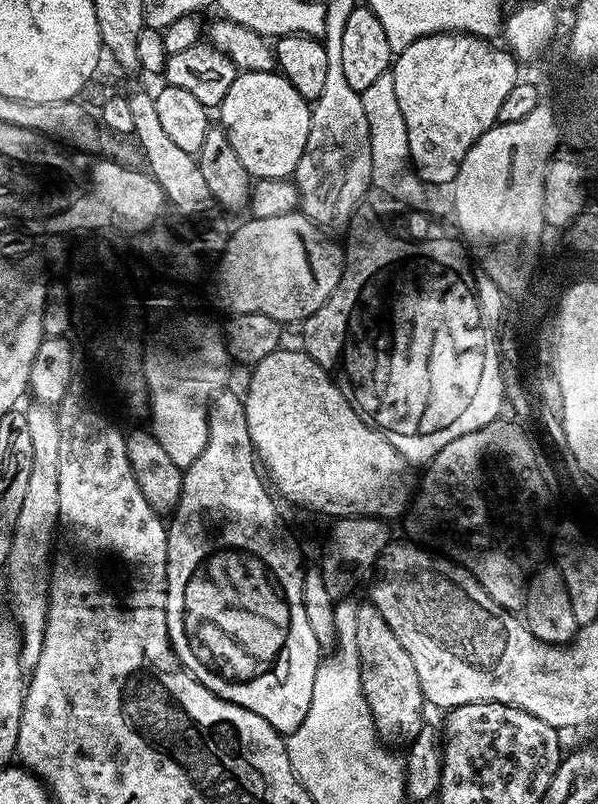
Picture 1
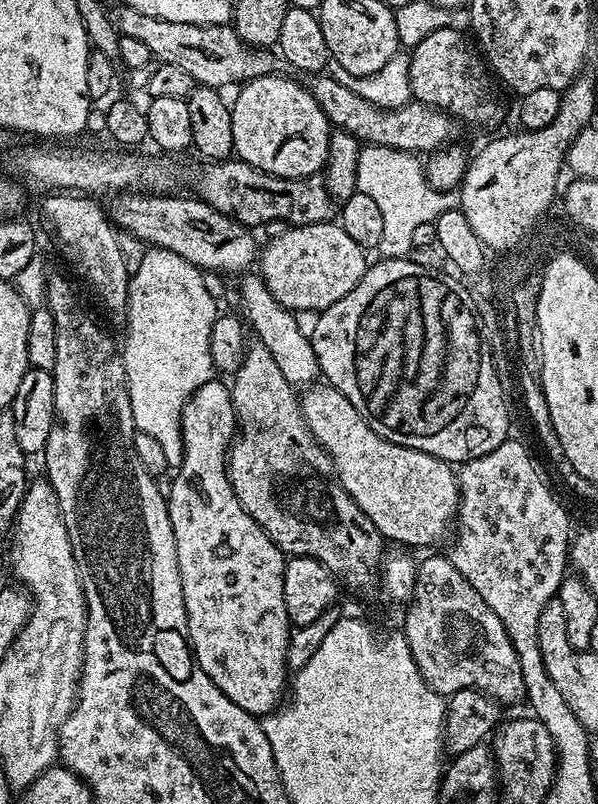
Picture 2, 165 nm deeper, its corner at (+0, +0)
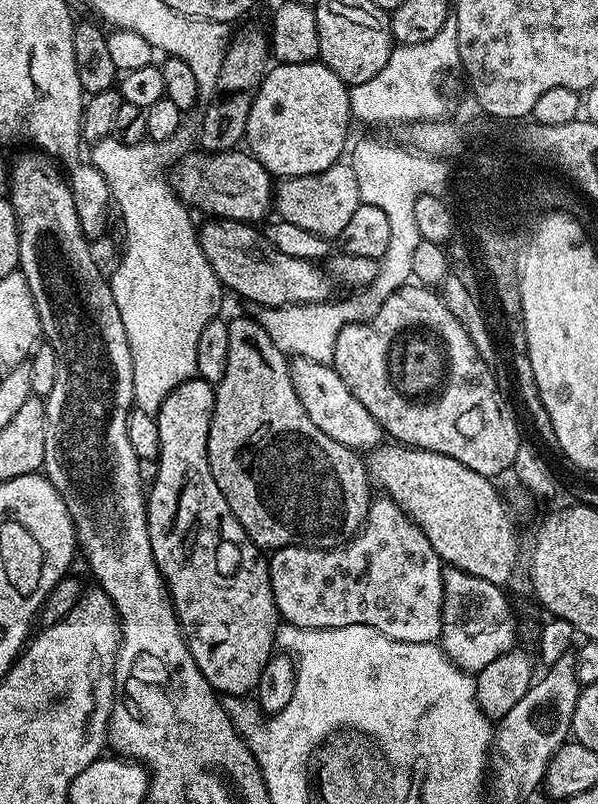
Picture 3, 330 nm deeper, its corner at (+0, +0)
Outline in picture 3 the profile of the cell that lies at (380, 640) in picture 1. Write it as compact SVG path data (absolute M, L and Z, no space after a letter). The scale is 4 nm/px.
M243 315L231 317L228 320L230 358L226 358L226 374L222 374L222 382L215 385L216 401L208 435L208 465L214 474L214 482L218 482L218 490L222 490L222 498L226 498L226 506L230 506L234 518L238 518L242 530L246 530L246 534L253 540L257 548L261 550L297 546L301 548L338 548L342 544L347 544L364 527L364 521L368 518L368 505L373 499L374 492L370 487L365 457L357 449L342 446L342 442L334 442L334 438L322 434L322 430L318 430L318 426L314 426L310 414L306 414L302 402L298 402L298 390L294 390L289 357L285 356L282 350L278 350L278 346L274 346L267 330L258 321L251 315Z

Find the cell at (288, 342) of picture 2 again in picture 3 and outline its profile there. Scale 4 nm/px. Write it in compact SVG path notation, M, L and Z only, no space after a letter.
M299 358L293 359L290 367L294 390L298 390L298 402L302 402L306 414L310 414L314 426L318 426L322 434L334 438L334 442L342 442L342 446L347 448L371 450L380 447L386 436L384 429L374 414L370 414L370 410L366 410L366 406L362 406L354 394L350 394L346 382L342 382L335 368Z

